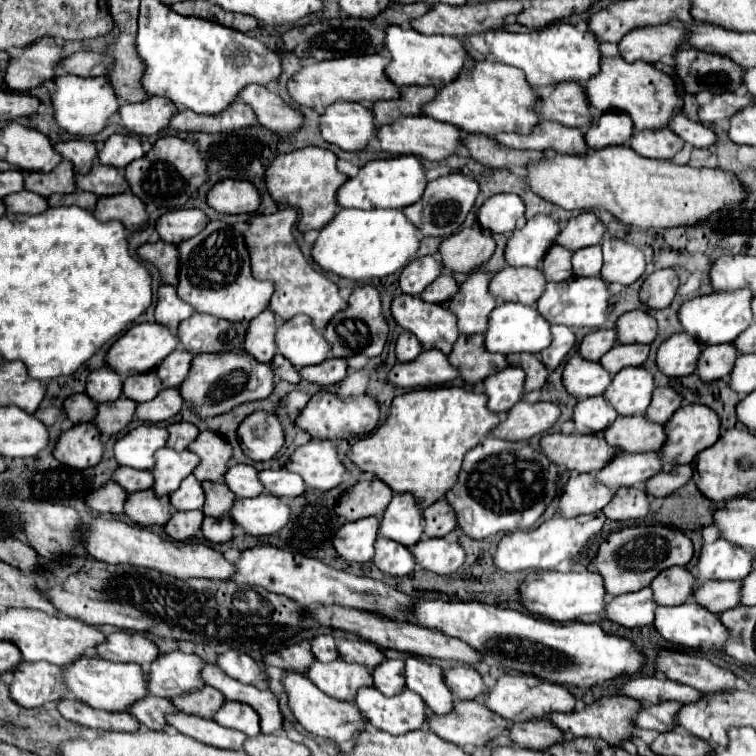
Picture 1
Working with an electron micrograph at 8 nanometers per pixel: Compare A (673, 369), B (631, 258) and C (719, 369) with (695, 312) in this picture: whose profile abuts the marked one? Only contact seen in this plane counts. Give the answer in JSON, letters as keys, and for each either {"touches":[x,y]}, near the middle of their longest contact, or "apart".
{"A":{"touches":[693,338]},"B":"apart","C":{"touches":[717,343]}}

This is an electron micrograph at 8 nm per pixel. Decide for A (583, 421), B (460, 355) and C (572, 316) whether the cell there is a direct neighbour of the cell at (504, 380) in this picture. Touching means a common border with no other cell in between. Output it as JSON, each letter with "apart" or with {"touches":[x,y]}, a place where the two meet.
{"A":"apart","B":{"touches":[495,372]},"C":"apart"}

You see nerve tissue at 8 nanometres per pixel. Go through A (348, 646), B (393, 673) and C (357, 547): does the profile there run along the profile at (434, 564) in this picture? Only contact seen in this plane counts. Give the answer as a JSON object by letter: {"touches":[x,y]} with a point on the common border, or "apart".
{"A":"apart","B":"apart","C":"apart"}

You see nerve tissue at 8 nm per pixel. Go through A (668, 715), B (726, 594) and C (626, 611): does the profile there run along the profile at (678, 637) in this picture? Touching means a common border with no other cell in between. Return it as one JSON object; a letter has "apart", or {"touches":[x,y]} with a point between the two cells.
{"A":"apart","B":{"touches":[704,607]},"C":{"touches":[654,615]}}

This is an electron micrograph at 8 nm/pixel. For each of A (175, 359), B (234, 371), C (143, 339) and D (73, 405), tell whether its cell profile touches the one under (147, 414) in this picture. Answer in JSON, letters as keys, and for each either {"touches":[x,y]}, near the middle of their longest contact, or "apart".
{"A":{"touches":[170,387]},"B":{"touches":[181,396]},"C":"apart","D":"apart"}

